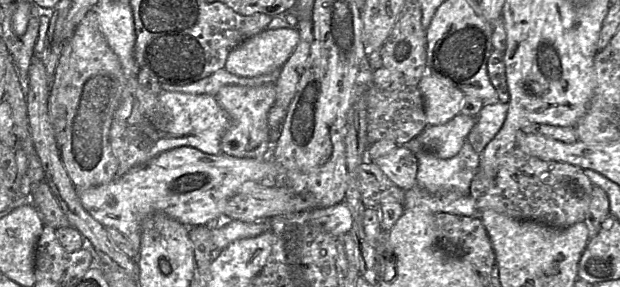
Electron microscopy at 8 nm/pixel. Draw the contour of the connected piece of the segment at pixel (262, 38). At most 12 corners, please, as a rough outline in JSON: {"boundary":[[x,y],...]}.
{"boundary":[[266,29],[233,49],[224,69],[275,73],[299,41],[296,29]]}

